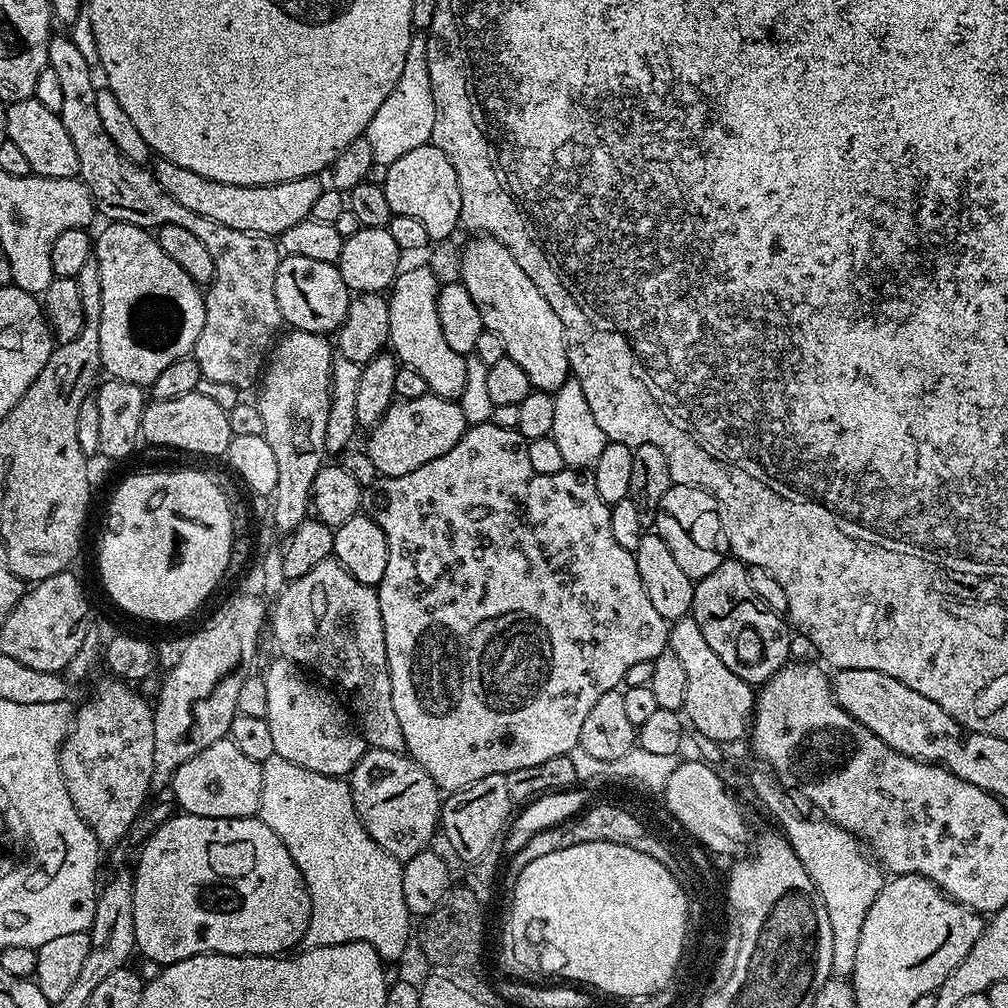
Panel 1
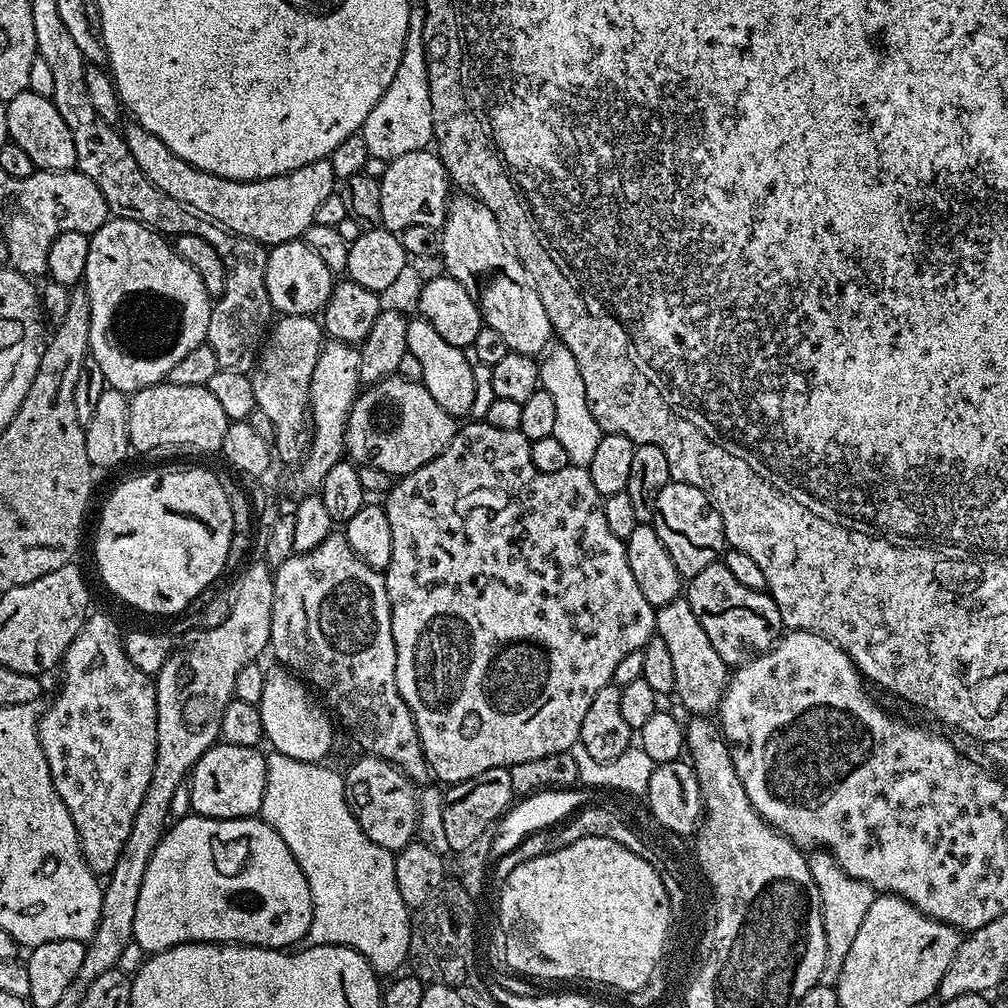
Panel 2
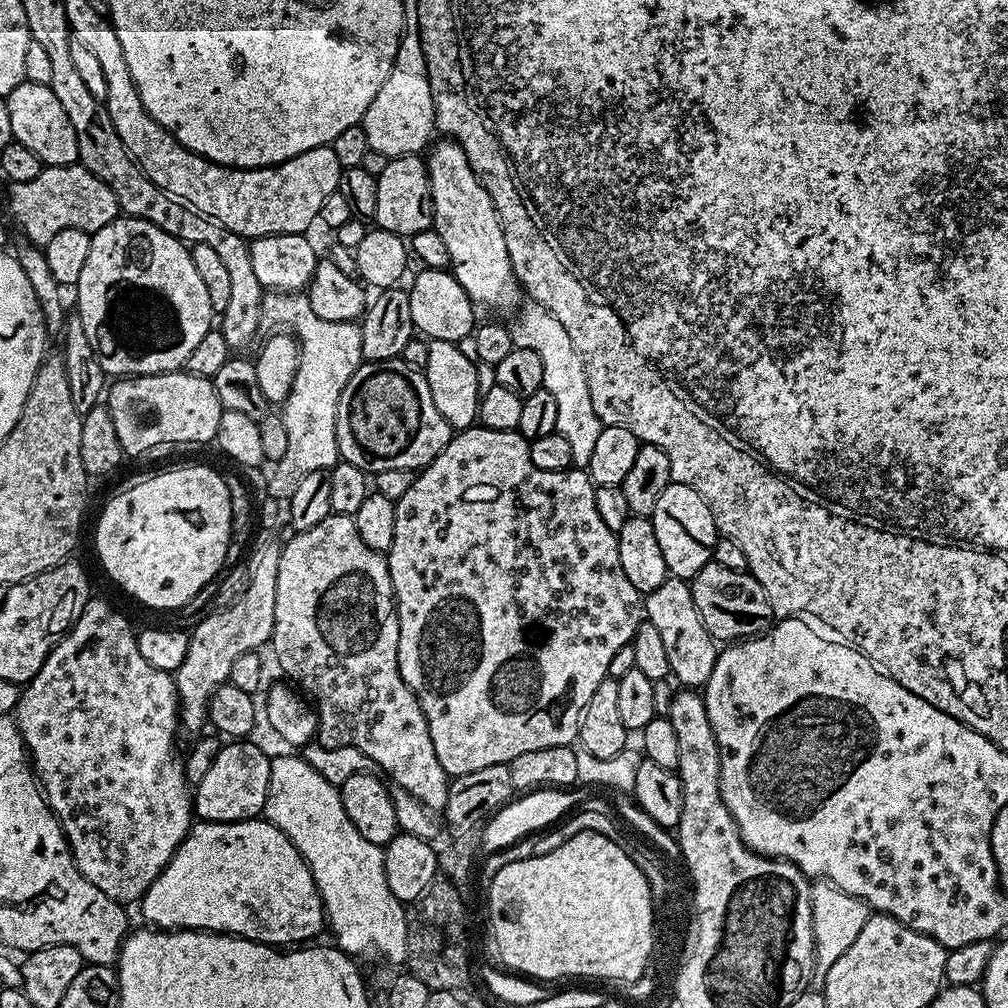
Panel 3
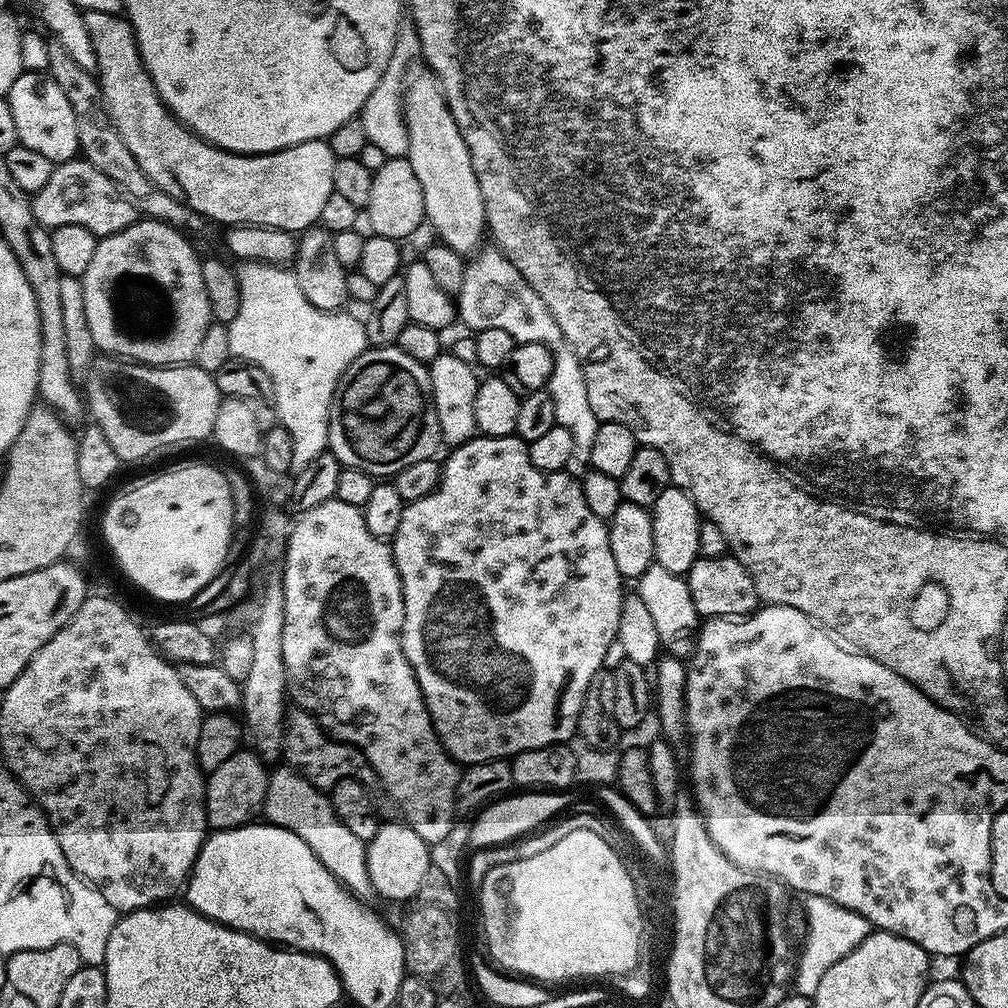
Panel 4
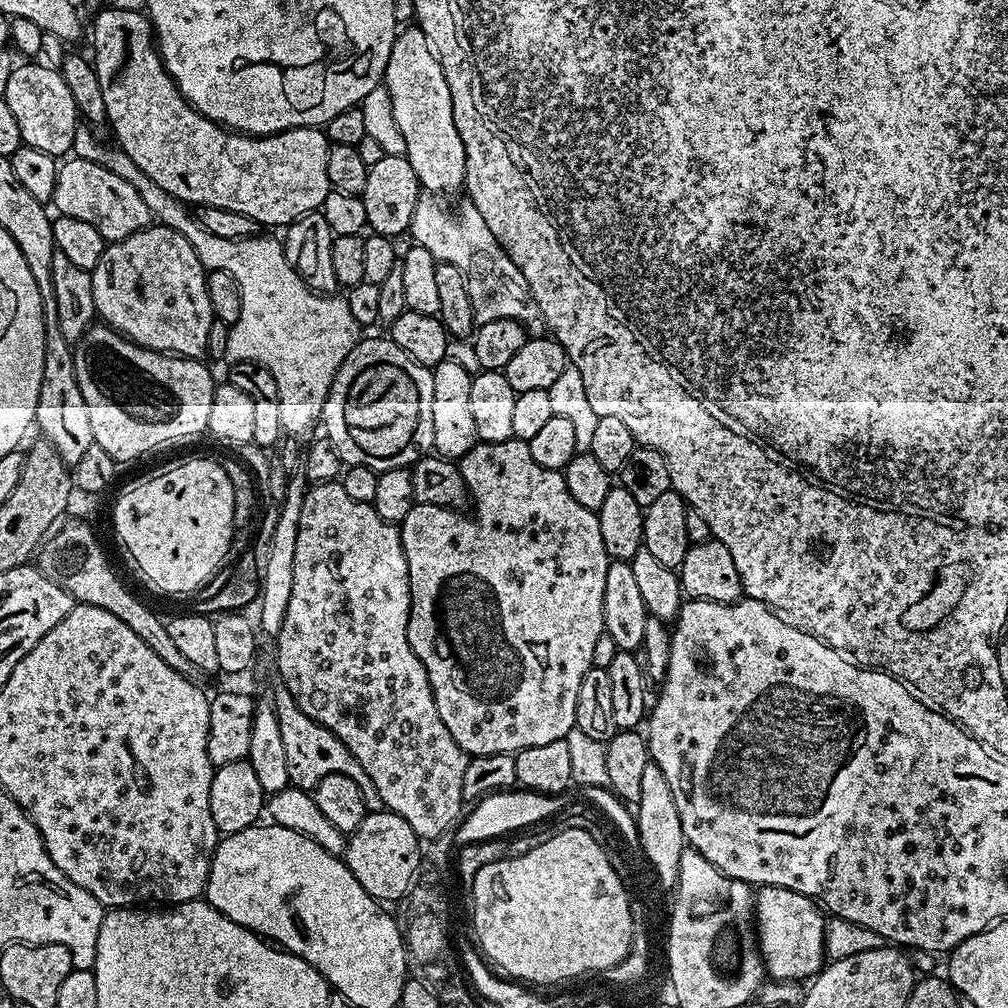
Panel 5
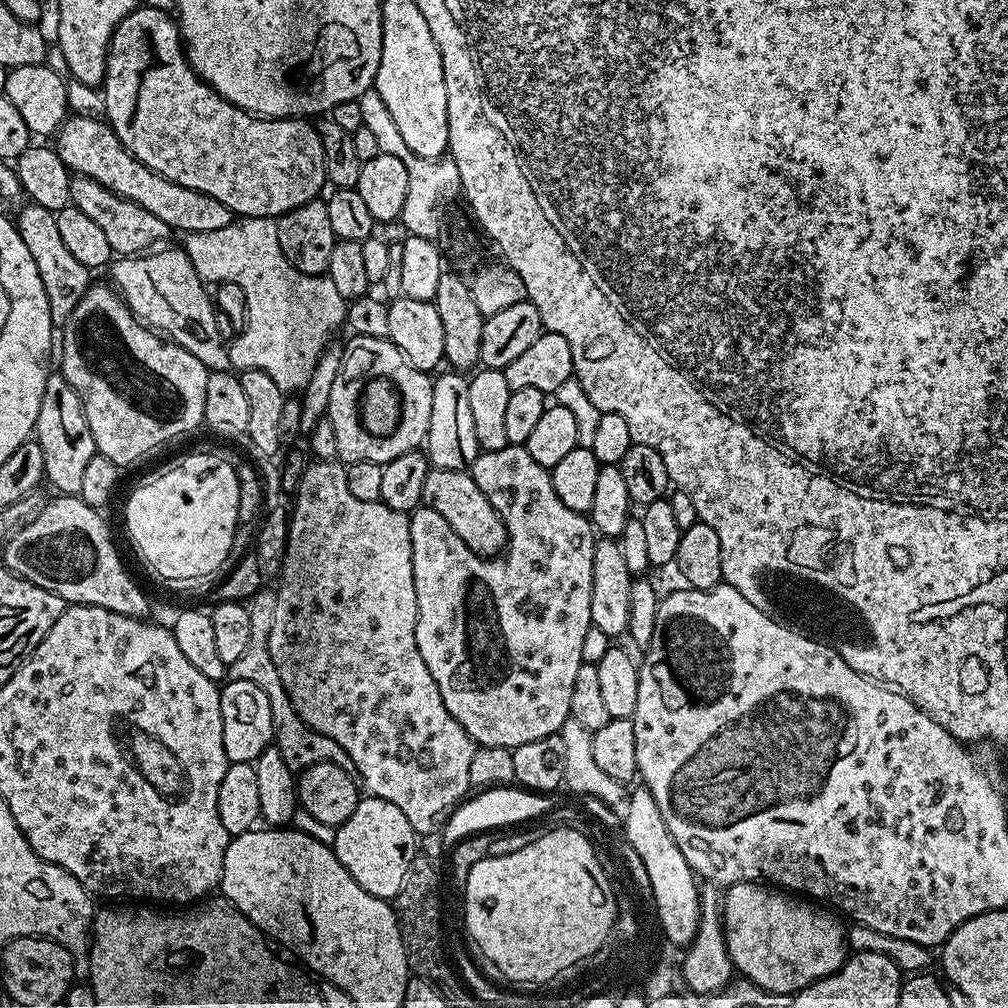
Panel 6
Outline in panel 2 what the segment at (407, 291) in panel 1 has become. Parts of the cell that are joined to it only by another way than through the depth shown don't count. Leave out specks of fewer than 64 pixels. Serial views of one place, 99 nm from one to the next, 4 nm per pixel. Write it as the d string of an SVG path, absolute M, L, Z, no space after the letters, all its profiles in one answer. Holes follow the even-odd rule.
M423 318L409 319L406 342L408 350L422 365L422 383L426 390L430 390L430 398L434 398L434 402L438 402L438 406L442 406L446 414L457 418L470 415L472 407L476 404L477 369L469 353L458 346L450 346L450 342L445 342L438 335L438 330L434 330L434 326L430 326L430 322Z

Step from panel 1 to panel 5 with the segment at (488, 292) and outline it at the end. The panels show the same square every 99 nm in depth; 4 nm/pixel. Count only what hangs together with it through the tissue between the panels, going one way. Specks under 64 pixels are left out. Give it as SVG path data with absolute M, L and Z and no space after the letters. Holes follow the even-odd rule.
M419 26L397 31L382 84L390 94L394 122L406 142L404 155L408 157L410 166L414 166L421 189L436 196L452 196L461 191L464 188L466 154L462 138L458 138L458 126L454 126L450 86L446 86L446 74L442 74L436 53Z

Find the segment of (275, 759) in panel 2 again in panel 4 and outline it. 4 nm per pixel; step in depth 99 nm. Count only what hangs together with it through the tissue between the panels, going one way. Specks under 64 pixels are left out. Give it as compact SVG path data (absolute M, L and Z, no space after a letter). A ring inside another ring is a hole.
M287 766L273 771L268 777L262 816L267 823L298 834L298 838L314 850L314 858L318 858L318 862L322 862L322 866L326 866L326 870L353 896L364 898L372 892L370 874L366 870L365 840L357 838L346 826L342 826L331 799L321 789L306 782L306 778Z

